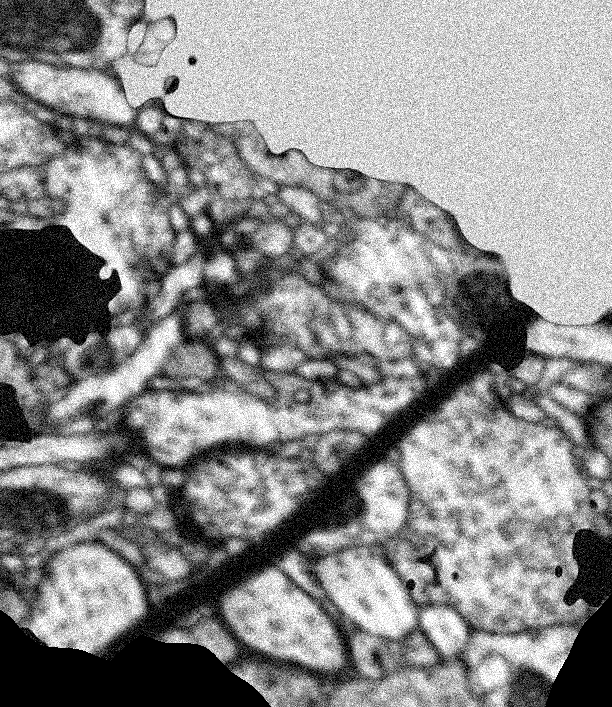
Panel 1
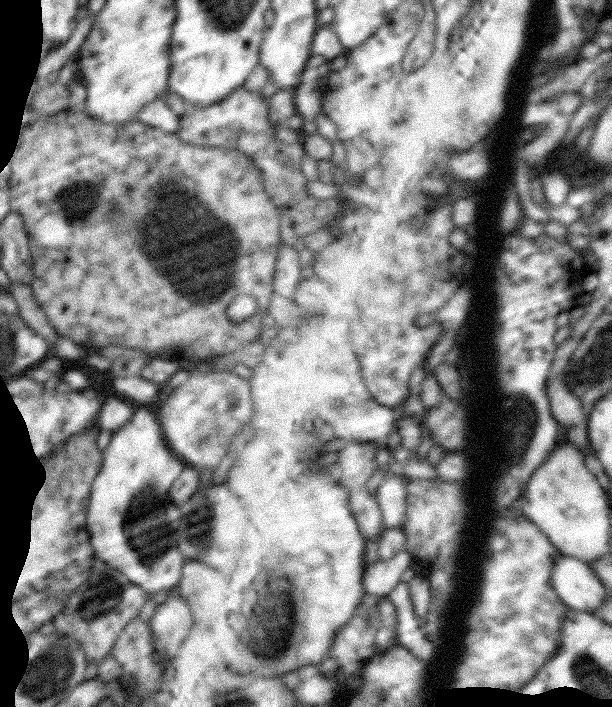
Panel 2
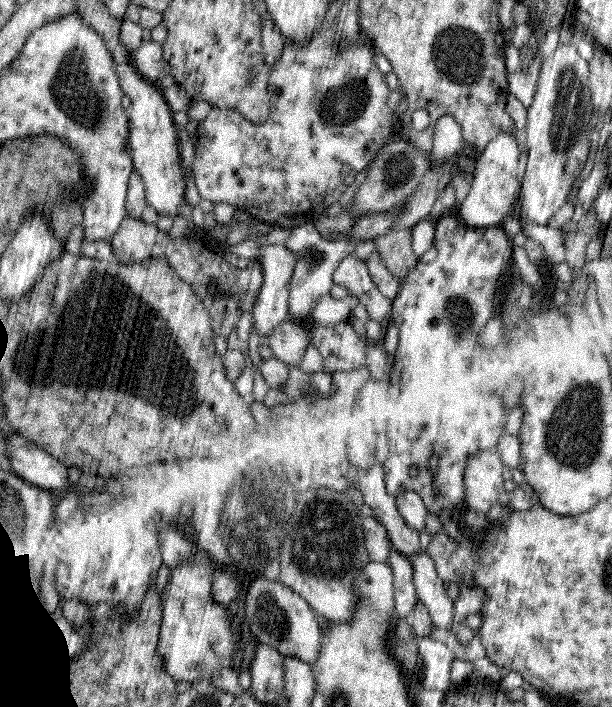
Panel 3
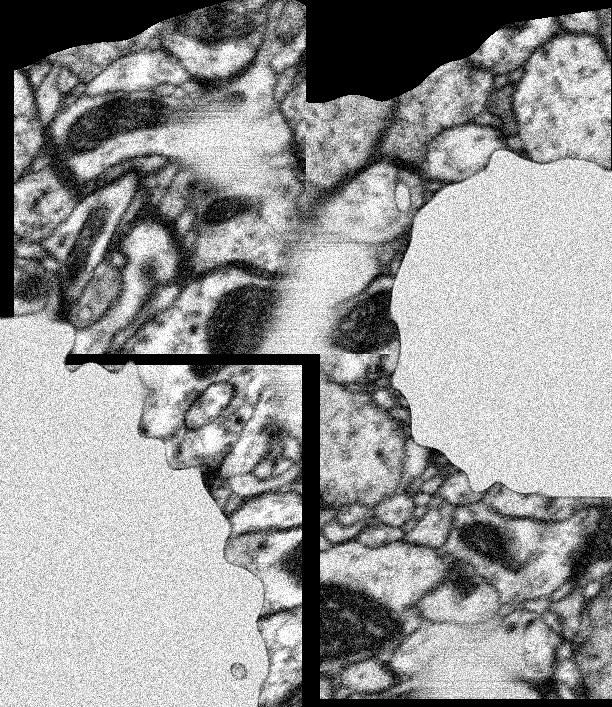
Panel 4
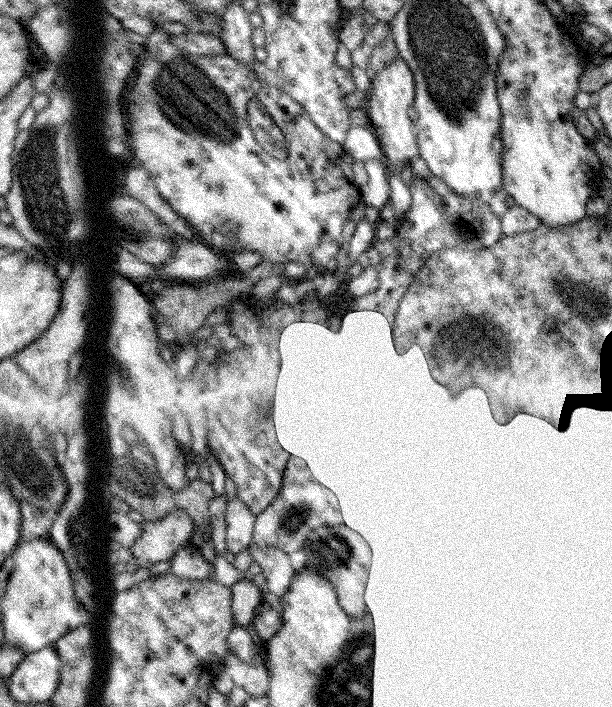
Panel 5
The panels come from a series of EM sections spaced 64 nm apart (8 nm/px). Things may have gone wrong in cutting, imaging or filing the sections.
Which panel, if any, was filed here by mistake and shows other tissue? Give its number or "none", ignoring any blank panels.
none

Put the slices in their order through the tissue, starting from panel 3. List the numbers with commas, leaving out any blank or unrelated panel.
3, 1, 2, 5, 4

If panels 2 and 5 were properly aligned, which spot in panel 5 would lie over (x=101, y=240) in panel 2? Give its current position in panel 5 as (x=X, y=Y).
(x=562, y=353)

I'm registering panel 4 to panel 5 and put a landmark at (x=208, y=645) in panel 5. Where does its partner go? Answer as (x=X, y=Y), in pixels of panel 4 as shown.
(x=338, y=488)

